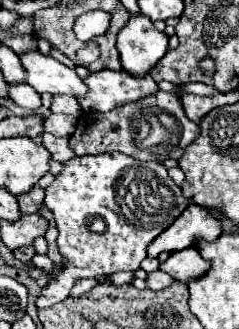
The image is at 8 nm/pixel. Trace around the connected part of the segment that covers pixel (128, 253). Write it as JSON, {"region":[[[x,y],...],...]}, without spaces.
{"region":[[[102,153],[76,157],[68,161],[62,173],[56,177],[56,181],[50,187],[46,187],[44,203],[52,211],[58,227],[58,251],[64,251],[68,263],[60,277],[42,289],[36,301],[38,309],[46,309],[64,301],[78,279],[100,279],[110,273],[140,269],[140,263],[146,259],[148,243],[182,215],[182,211],[190,205],[190,199],[182,195],[180,187],[172,181],[168,169],[162,163],[136,161],[134,157],[122,153]]]}

